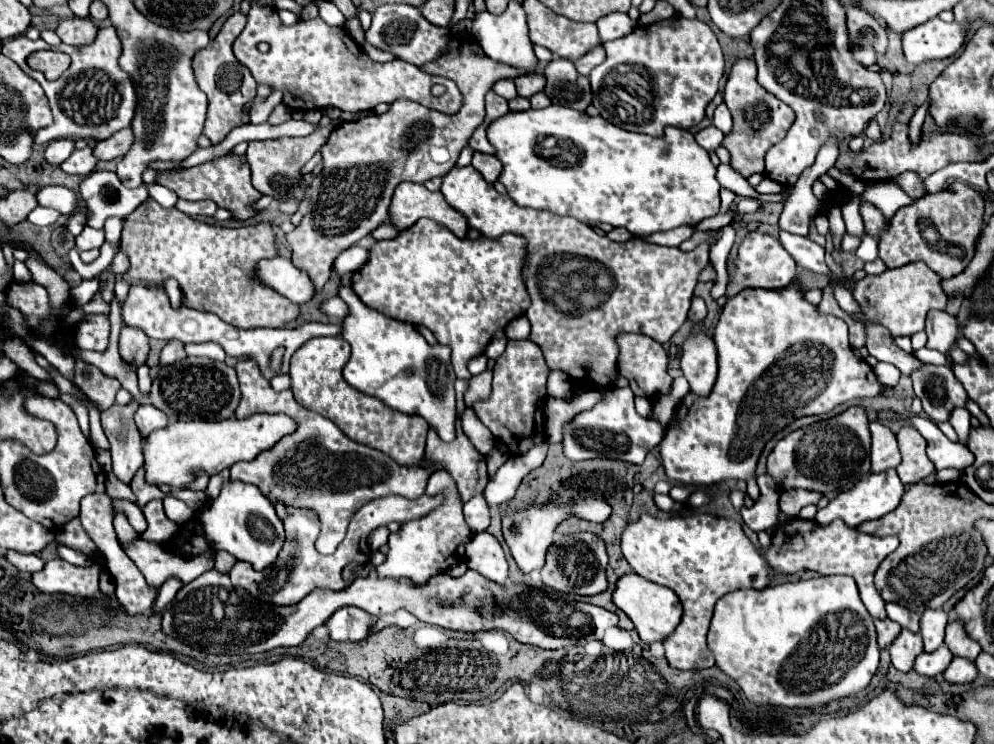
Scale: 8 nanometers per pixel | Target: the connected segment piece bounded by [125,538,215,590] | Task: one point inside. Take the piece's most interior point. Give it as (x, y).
(157, 564)

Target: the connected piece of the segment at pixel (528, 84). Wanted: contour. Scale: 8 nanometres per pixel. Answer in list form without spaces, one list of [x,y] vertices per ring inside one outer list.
[[[541,72],[517,76],[513,82],[517,86],[517,94],[523,96],[523,98],[531,98],[533,94],[537,94],[537,92],[541,92],[545,88],[545,76]]]

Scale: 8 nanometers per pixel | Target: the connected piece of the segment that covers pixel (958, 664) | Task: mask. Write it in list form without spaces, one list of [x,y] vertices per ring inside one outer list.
[[[953,658],[949,668],[943,672],[943,678],[949,684],[971,684],[977,678],[977,668],[965,658]]]

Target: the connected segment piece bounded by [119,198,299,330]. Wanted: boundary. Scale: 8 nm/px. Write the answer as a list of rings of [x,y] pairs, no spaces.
[[[149,198],[133,214],[129,214],[123,220],[119,250],[129,258],[129,270],[123,274],[125,278],[133,282],[141,280],[141,282],[157,284],[157,286],[163,286],[165,280],[173,278],[177,280],[183,292],[183,306],[193,308],[193,310],[213,312],[235,328],[243,328],[243,330],[283,328],[285,324],[293,322],[299,316],[299,304],[289,302],[287,298],[281,298],[277,290],[269,290],[269,286],[261,286],[261,282],[253,278],[253,270],[257,268],[259,260],[279,256],[271,222],[259,222],[255,226],[243,226],[243,228],[211,226],[207,222],[191,218],[189,214],[177,208],[165,210],[155,200]]]

